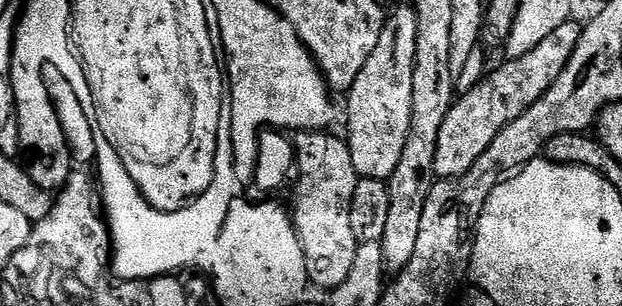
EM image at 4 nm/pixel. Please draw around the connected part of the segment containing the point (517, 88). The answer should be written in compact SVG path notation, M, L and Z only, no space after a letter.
M569 21L558 25L550 37L546 37L538 45L538 49L530 49L526 57L508 59L501 67L496 67L485 74L484 79L470 93L460 95L454 102L450 112L442 121L441 132L438 133L438 147L435 150L434 167L437 178L449 179L461 176L490 149L490 141L510 125L534 101L538 101L558 81L562 69L566 69L566 61L574 53L578 45L578 37L582 30L581 24Z

